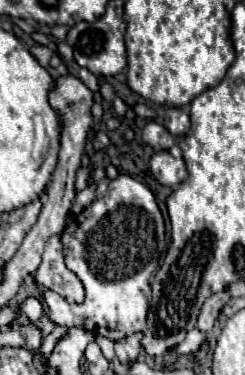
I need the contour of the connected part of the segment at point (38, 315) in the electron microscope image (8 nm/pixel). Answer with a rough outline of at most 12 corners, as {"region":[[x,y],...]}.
{"region":[[36,297],[20,303],[20,313],[30,321],[40,321],[46,311]]}

